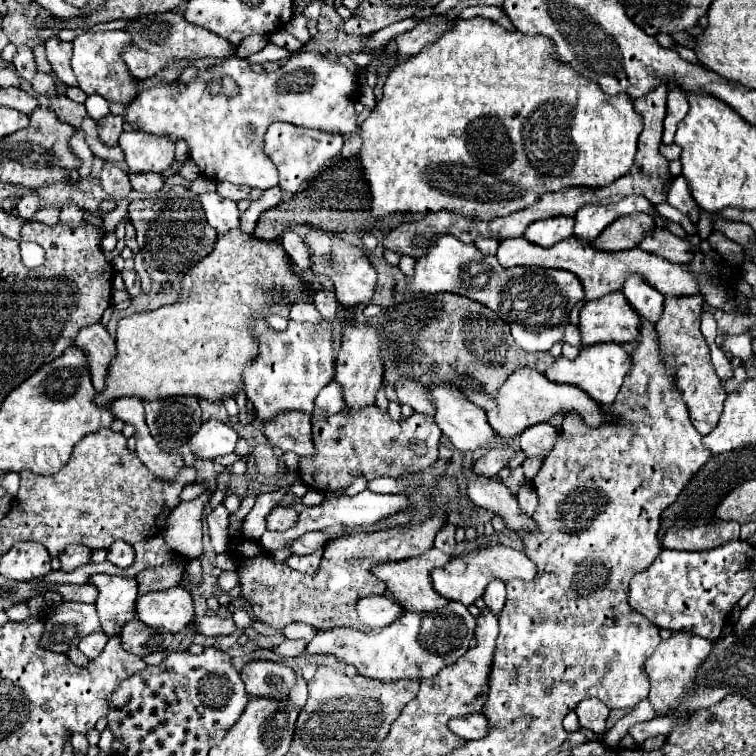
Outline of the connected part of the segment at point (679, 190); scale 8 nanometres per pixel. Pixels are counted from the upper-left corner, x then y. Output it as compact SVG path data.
M678 176L674 180L674 184L670 186L670 192L668 192L668 204L678 208L682 214L688 214L690 210L698 208L698 204L694 202L692 194L690 194L690 188L688 188L688 182L684 176Z

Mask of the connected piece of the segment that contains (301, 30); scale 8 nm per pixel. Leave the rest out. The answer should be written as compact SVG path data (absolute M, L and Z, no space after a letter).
M294 15L290 22L284 26L285 30L288 30L295 38L305 44L309 41L310 34L307 29L307 20L303 15Z

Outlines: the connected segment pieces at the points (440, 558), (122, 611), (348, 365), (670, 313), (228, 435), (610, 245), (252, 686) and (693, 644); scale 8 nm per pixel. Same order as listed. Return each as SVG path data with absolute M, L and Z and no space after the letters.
M430 548L430 550L426 550L424 554L420 554L416 558L376 564L376 566L370 568L370 572L386 584L386 588L392 592L392 596L396 598L396 602L400 602L402 608L414 610L414 612L430 612L430 610L436 610L436 608L442 608L442 606L448 604L442 596L438 596L438 592L434 592L432 580L430 580L430 572L438 566L444 566L448 560L450 560L448 554L444 554L436 548Z
M94 574L90 584L98 588L98 598L94 606L100 618L102 632L106 636L120 634L124 624L136 618L136 598L138 598L136 578Z
M348 324L342 330L342 344L336 358L336 380L344 388L346 410L358 410L366 404L372 404L376 398L376 390L382 386L382 338L376 326L358 326Z
M702 294L690 296L666 296L664 298L664 312L658 320L660 330L660 348L670 374L676 378L676 386L680 388L684 402L688 404L690 420L700 434L708 434L714 430L722 414L722 404L726 392L722 388L722 380L718 378L712 362L710 362L710 346L700 332L700 312L704 306Z
M208 420L200 426L200 430L190 438L190 450L202 460L214 460L234 452L238 442L238 434L232 426L220 420Z
M634 212L630 216L620 216L594 240L594 248L610 252L636 248L650 226L654 226L654 218L650 214Z
M252 660L242 668L242 680L248 696L274 696L286 698L296 682L290 666L272 660Z
M674 630L672 636L668 640L662 640L658 650L646 660L646 674L650 678L648 700L652 702L658 716L666 714L672 706L676 706L676 700L680 700L684 690L692 686L692 678L694 678L698 666L702 664L702 660L708 656L710 646L712 646L710 640L706 640L698 634L692 634L686 630Z

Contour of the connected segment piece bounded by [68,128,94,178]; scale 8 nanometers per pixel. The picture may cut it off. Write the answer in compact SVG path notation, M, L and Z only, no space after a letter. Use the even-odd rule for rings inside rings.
M76 128L76 132L72 134L72 138L70 138L68 144L70 144L70 150L82 160L82 166L78 169L79 178L88 178L88 174L90 174L92 170L94 154L92 154L92 150L88 148L88 144L86 144L86 140L84 140L84 132Z

